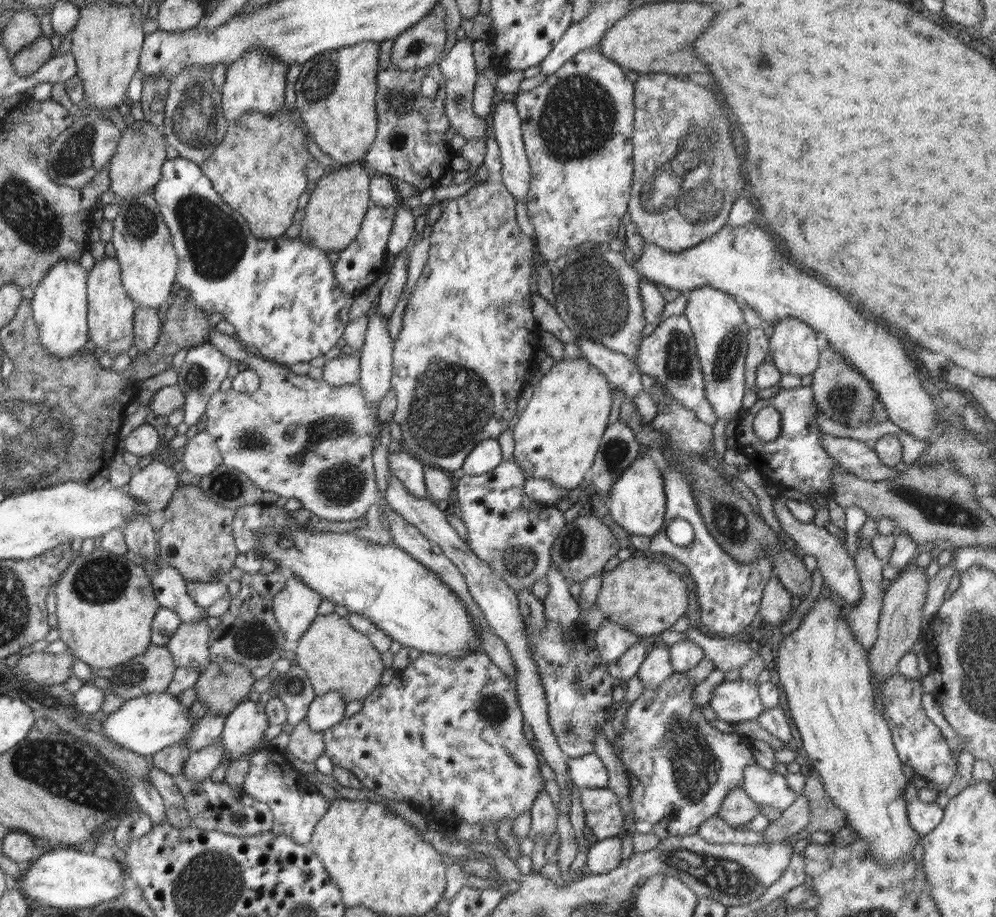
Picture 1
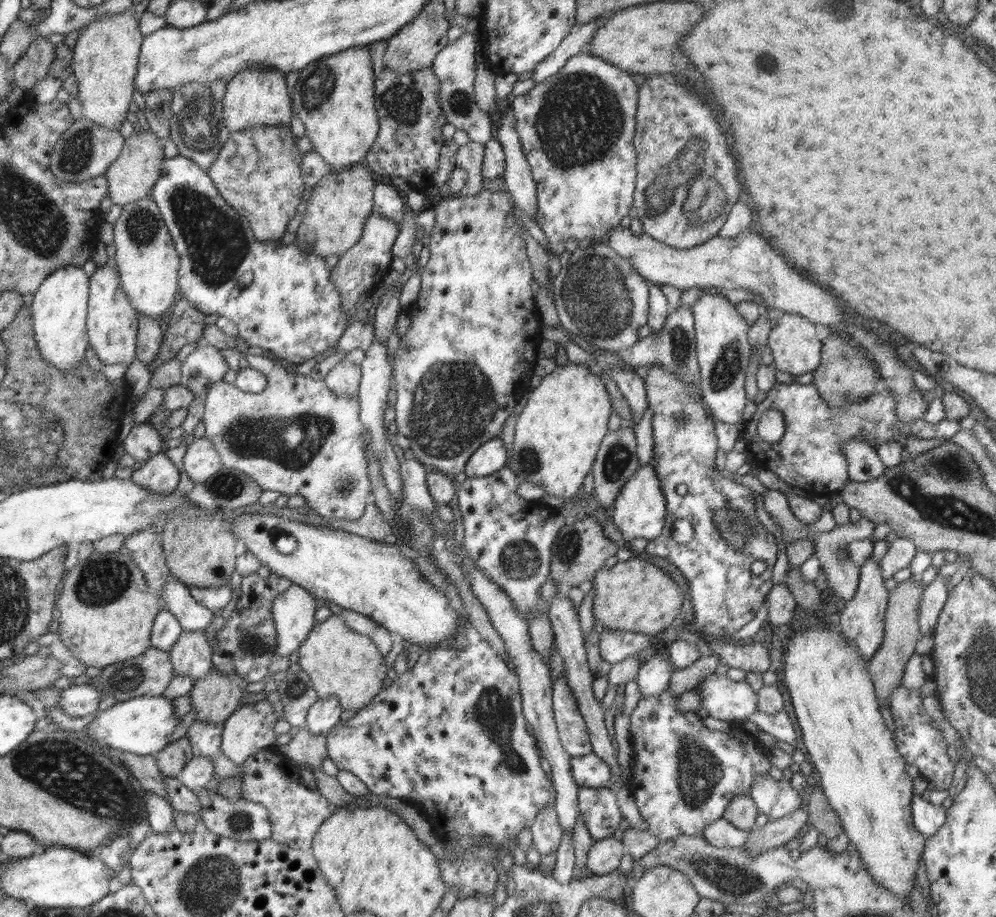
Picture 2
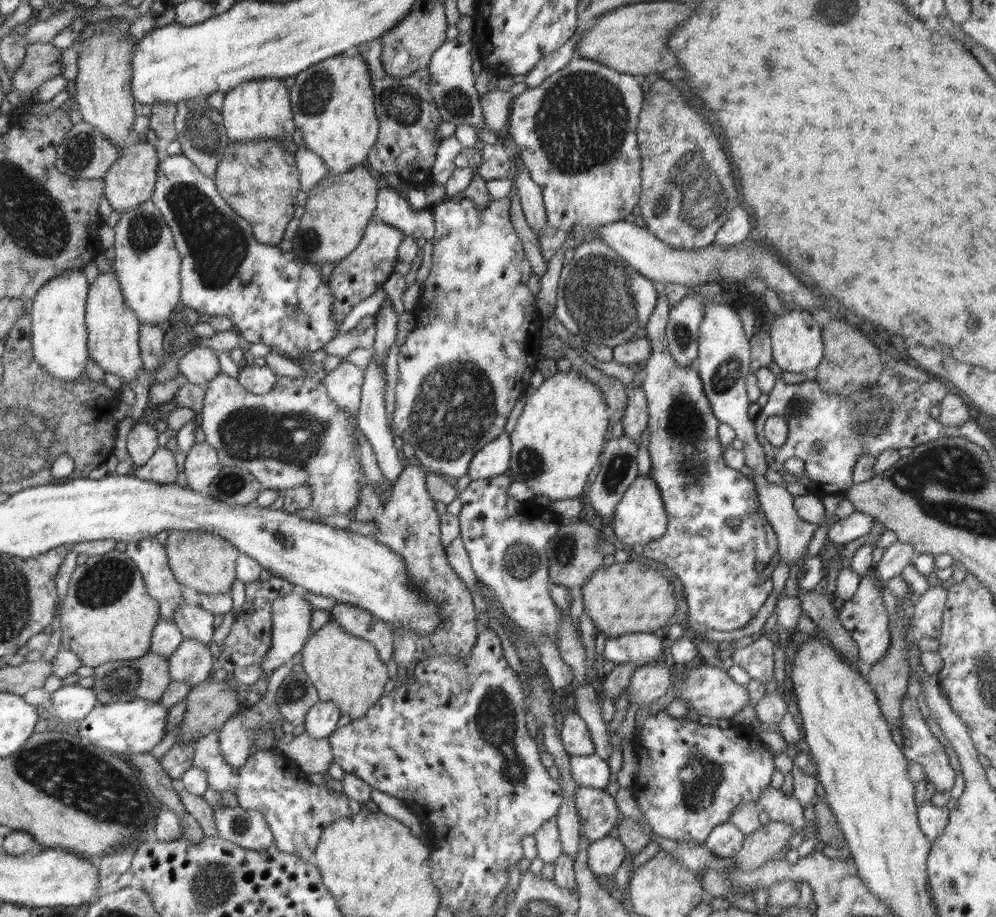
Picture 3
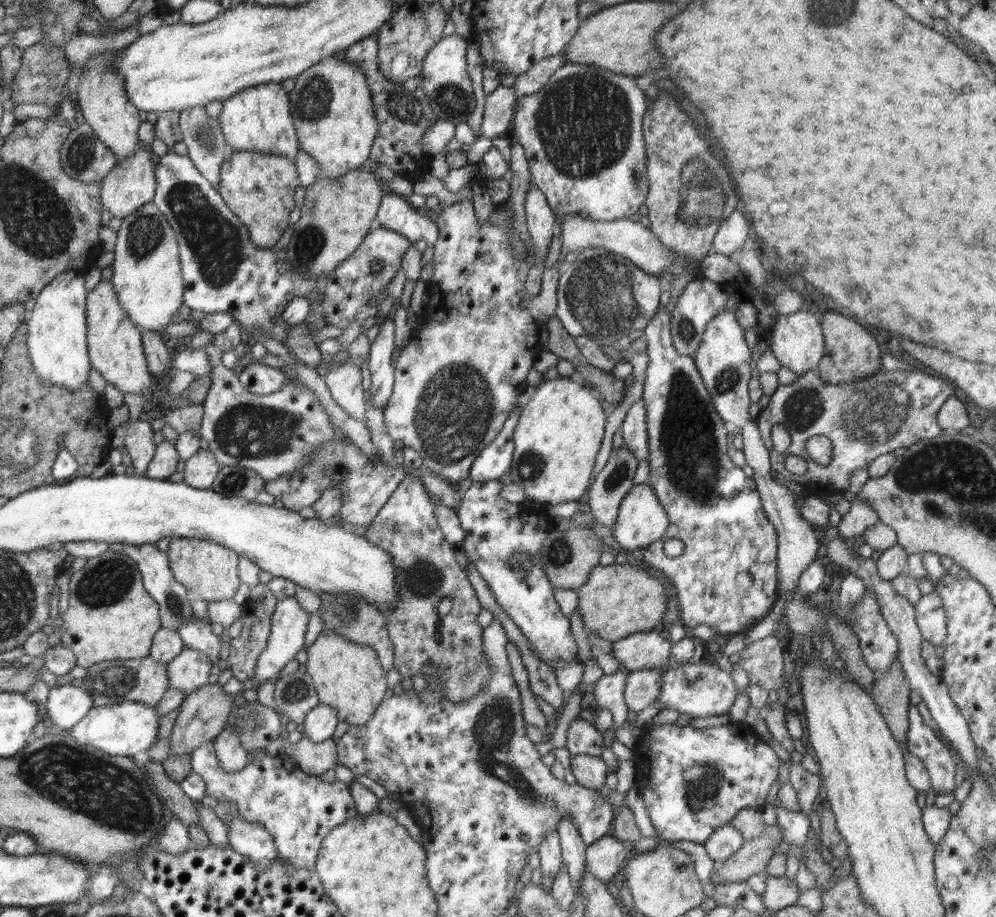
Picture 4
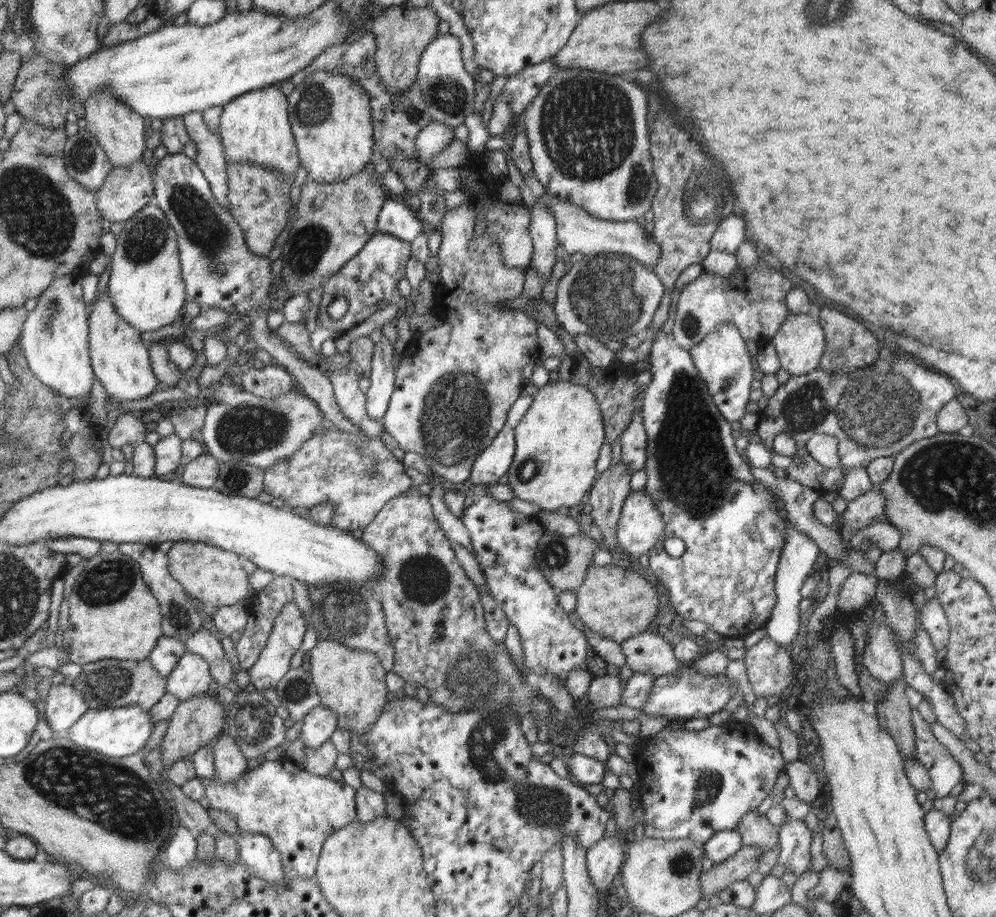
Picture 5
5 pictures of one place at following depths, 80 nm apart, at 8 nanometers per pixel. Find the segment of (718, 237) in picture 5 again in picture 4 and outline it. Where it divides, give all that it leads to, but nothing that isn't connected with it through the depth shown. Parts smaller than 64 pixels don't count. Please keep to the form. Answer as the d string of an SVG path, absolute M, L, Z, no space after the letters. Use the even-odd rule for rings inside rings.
M734 210L727 220L719 226L712 242L711 253L735 257L742 250L748 239L748 222L746 218Z

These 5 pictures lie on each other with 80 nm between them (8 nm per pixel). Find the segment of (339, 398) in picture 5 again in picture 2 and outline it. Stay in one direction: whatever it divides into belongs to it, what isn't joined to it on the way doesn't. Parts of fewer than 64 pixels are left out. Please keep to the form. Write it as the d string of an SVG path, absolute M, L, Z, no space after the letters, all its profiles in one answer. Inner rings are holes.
M342 359L323 380L326 386L338 396L356 397L361 379L361 365Z

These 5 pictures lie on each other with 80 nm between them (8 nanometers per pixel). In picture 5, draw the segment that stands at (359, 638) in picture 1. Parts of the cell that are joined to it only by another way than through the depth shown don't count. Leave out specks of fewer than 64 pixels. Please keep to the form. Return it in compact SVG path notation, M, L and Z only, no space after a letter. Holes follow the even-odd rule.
M319 639L310 652L310 675L318 695L321 699L321 706L333 710L337 716L337 728L344 728L350 731L352 735L362 736L368 730L372 730L374 722L380 718L380 711L387 704L387 686L385 677L387 671L381 666L376 655L364 650L353 650L352 647L344 646L338 641L332 639Z

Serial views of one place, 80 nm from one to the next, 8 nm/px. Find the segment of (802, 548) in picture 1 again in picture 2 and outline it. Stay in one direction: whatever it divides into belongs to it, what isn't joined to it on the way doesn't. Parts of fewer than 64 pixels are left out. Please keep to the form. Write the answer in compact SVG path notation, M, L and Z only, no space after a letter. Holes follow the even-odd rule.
M862 516L856 523L847 522L838 524L834 530L828 532L815 532L809 538L814 542L813 554L820 560L822 572L822 587L829 586L830 591L836 596L844 598L845 601L852 600L859 587L859 568L854 565L852 559L847 555L847 547L851 542L868 541L874 532L875 523Z

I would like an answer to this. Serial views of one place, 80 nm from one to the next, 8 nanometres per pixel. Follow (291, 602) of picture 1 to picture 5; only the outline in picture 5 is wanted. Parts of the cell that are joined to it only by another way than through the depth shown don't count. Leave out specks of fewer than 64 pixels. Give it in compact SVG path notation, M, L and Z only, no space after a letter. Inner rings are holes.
M294 602L285 604L275 618L272 632L264 647L264 651L260 654L258 661L247 671L250 675L251 683L256 690L268 688L274 688L276 690L278 682L284 677L286 672L291 670L291 659L302 644L305 630L306 625L303 613Z

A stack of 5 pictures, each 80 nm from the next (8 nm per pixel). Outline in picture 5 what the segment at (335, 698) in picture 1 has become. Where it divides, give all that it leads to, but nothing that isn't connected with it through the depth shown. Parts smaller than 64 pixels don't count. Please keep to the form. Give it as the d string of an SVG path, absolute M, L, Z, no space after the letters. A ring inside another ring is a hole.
M316 706L303 719L301 740L304 750L315 749L329 741L337 729L337 716L328 707Z

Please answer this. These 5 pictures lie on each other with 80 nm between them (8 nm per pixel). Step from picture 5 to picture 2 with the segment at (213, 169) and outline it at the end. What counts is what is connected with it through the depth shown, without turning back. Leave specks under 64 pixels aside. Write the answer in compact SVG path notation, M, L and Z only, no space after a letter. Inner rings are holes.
M188 83L173 92L170 108L169 139L176 144L180 156L189 158L208 172L219 150L229 140L230 132L224 125L222 103L214 98L210 87Z

